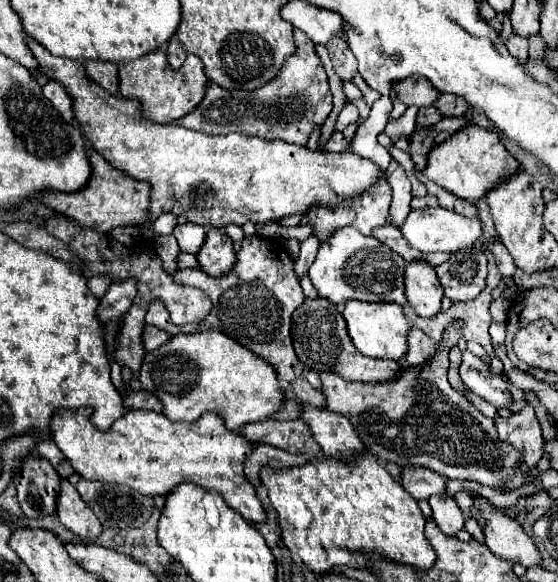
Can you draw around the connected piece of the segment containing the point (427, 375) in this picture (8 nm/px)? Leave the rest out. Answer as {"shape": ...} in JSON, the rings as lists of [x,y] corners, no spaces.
{"shape":[[[451,324],[447,328],[447,336],[441,340],[441,352],[423,366],[403,368],[401,374],[393,382],[381,384],[365,384],[365,382],[347,382],[337,374],[319,374],[323,382],[323,394],[327,396],[327,408],[331,412],[343,414],[359,432],[361,440],[367,444],[369,452],[387,462],[395,462],[403,468],[429,468],[445,478],[459,478],[459,480],[473,480],[489,488],[503,488],[507,486],[507,478],[511,478],[511,470],[519,466],[519,450],[515,450],[509,442],[497,438],[495,422],[483,416],[469,400],[465,400],[459,392],[455,392],[447,380],[449,370],[449,350],[461,338],[461,326]]]}

